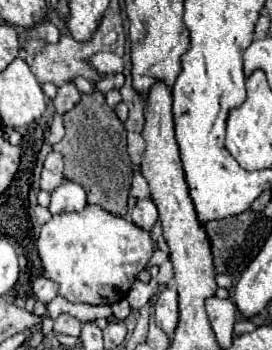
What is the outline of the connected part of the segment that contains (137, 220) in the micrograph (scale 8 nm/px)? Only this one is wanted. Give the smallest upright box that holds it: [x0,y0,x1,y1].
[130,200,158,230]

